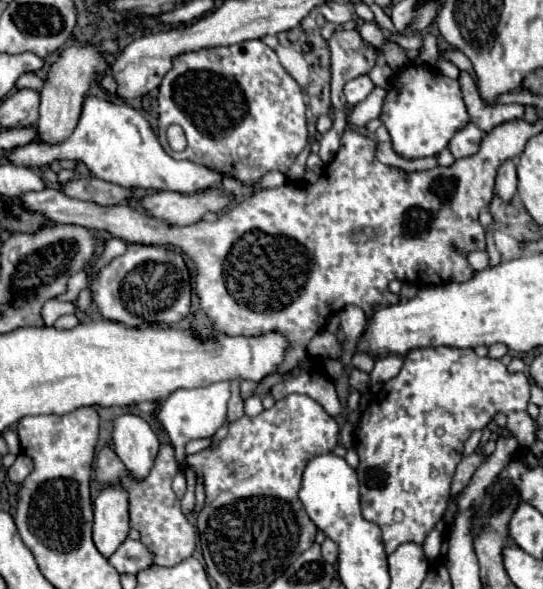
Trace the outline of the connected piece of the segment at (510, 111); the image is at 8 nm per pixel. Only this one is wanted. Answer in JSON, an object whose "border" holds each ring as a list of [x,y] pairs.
{"border":[[[465,70],[460,73],[459,84],[463,88],[463,100],[465,100],[467,112],[471,116],[471,122],[477,124],[479,128],[483,128],[483,132],[489,132],[491,128],[499,126],[501,122],[523,116],[523,110],[525,110],[523,104],[499,104],[499,106],[483,104],[471,74]]]}

